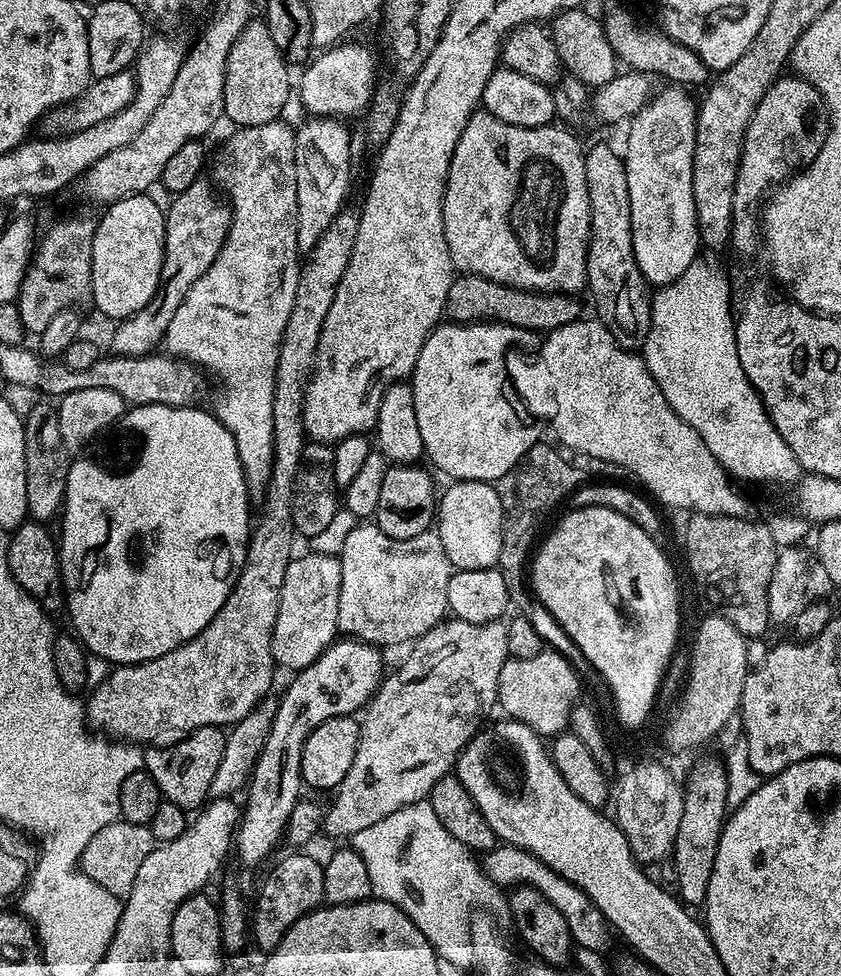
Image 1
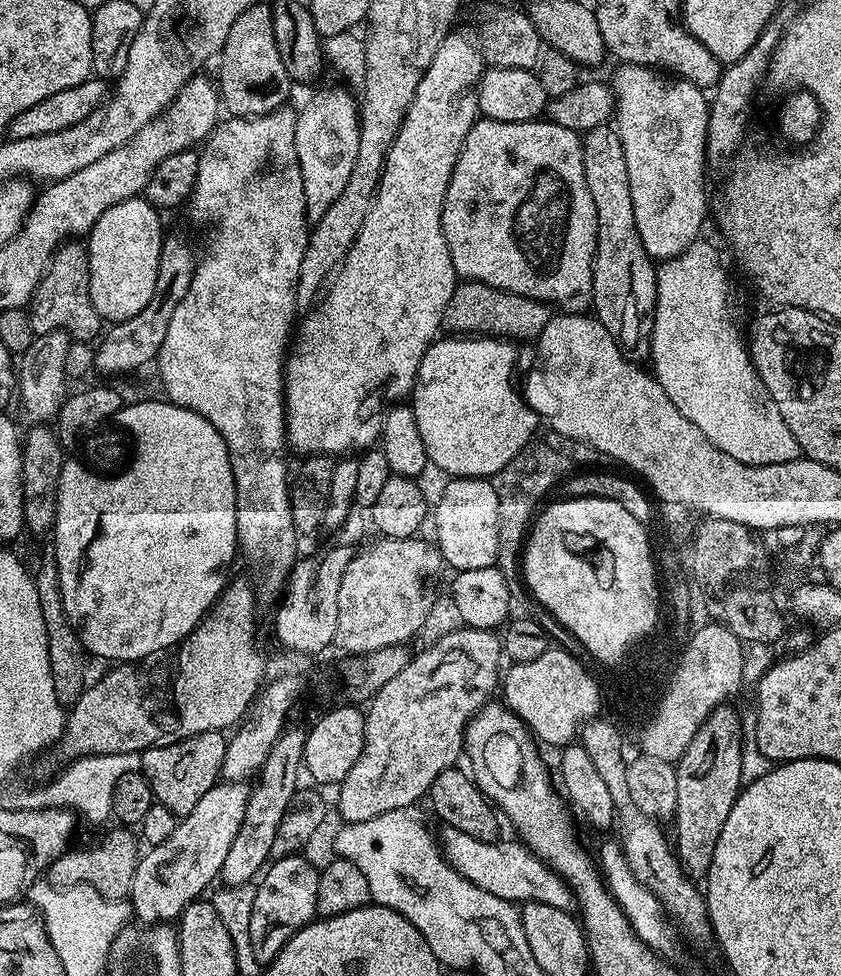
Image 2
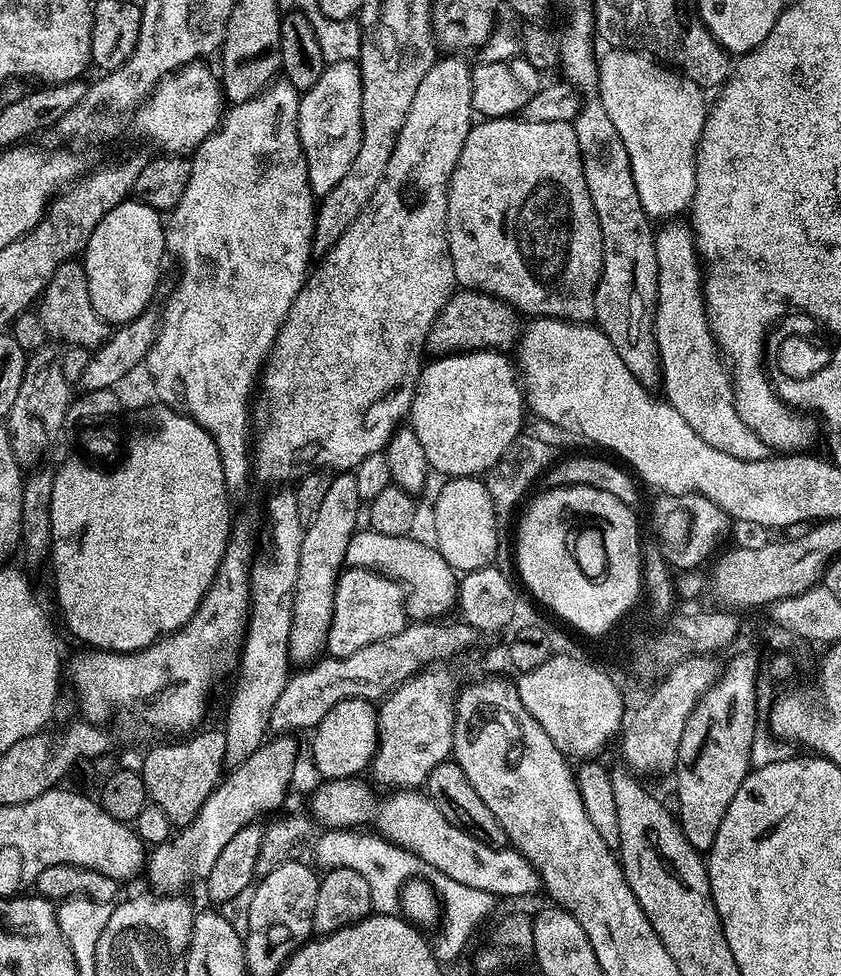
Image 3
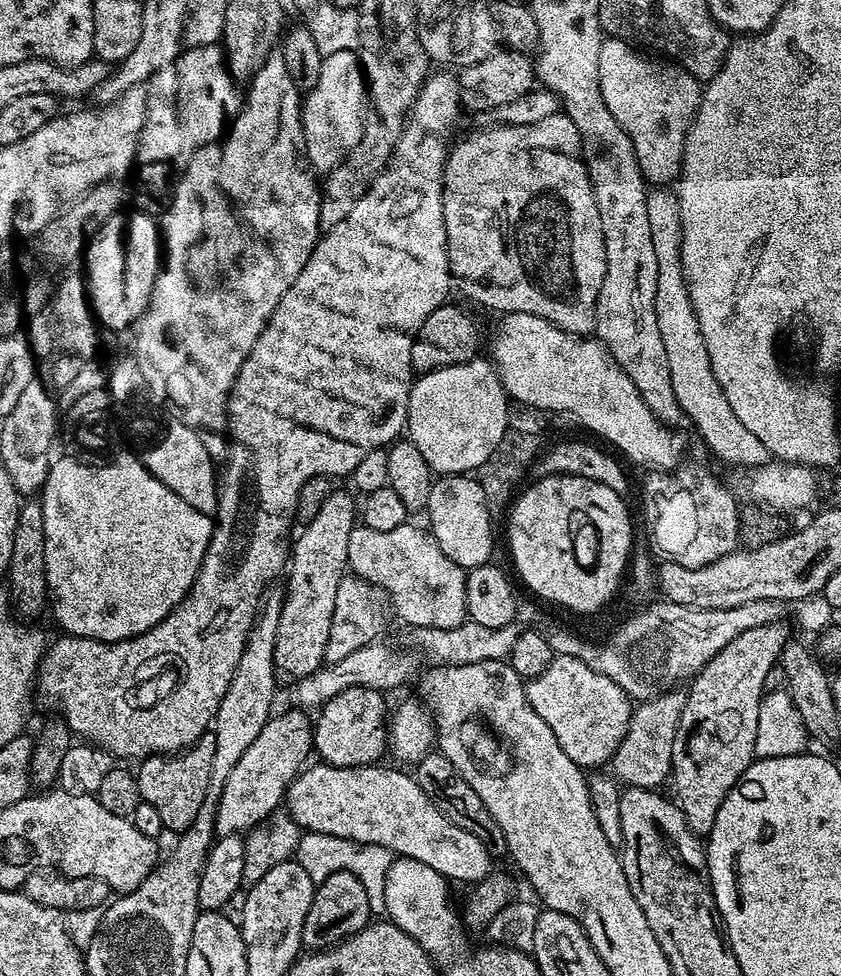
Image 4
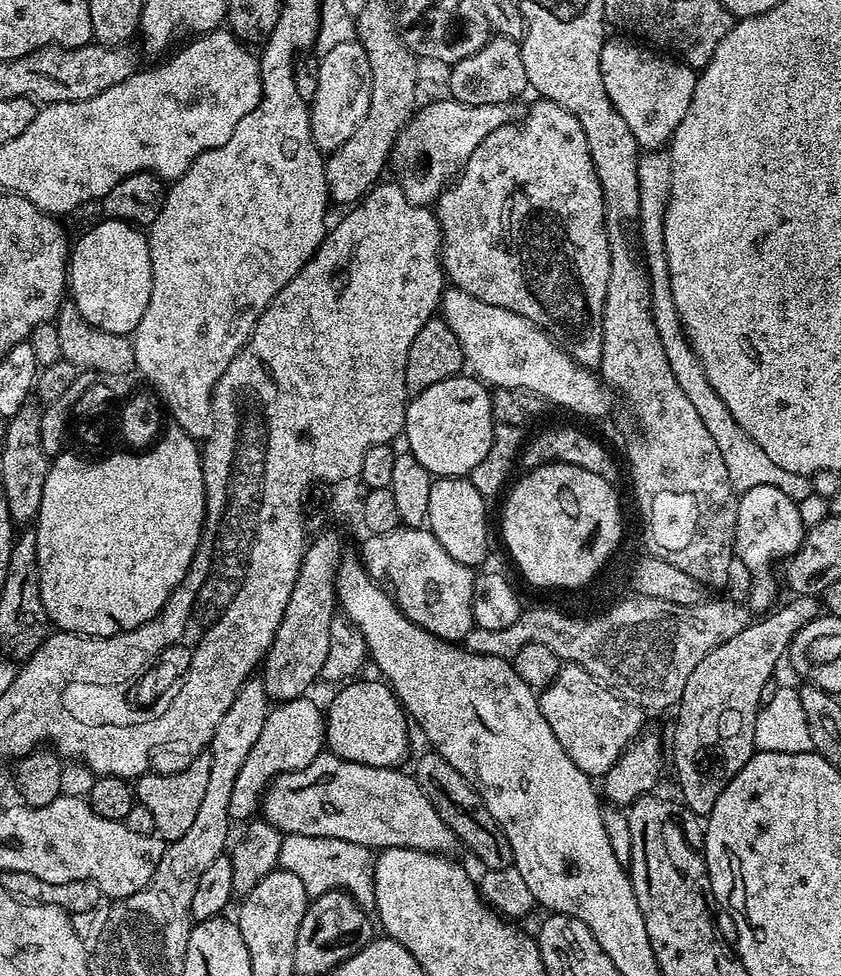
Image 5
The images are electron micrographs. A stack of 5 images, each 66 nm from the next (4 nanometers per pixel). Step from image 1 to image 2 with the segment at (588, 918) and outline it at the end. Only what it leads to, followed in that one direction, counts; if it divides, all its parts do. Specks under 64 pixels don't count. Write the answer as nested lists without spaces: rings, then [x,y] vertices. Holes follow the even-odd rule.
[[[445,827],[443,831],[442,851],[448,863],[454,870],[458,870],[458,874],[474,882],[474,886],[494,894],[494,898],[513,902],[546,902],[546,906],[567,912],[577,907],[572,887],[549,864],[543,864],[519,839],[501,838],[482,842],[478,838],[470,838],[470,834],[462,834],[462,830]]]

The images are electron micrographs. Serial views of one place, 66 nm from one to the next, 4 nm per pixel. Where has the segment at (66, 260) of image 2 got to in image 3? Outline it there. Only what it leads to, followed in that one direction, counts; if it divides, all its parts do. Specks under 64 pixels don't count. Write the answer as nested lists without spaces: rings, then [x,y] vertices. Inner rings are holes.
[[[79,259],[64,261],[50,278],[44,288],[43,296],[38,300],[38,315],[45,333],[52,336],[64,346],[82,346],[95,350],[108,339],[110,325],[94,310],[94,302],[90,302],[90,290],[86,282],[86,270]]]

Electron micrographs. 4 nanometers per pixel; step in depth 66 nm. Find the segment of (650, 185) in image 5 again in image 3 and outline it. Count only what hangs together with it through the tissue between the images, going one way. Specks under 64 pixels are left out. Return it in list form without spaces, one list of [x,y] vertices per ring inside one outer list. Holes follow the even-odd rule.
[[[684,222],[661,227],[664,229],[655,233],[658,290],[654,323],[663,399],[674,406],[674,410],[686,418],[694,434],[714,446],[714,450],[743,460],[764,460],[770,454],[769,444],[740,417],[729,365],[708,324],[702,257],[696,251],[695,235],[687,223],[680,223]]]

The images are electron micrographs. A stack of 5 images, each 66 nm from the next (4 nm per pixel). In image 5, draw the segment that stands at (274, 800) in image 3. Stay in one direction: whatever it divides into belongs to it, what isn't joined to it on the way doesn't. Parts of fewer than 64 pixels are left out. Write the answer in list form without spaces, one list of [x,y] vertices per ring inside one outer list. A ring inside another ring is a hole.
[[[308,699],[285,700],[269,711],[266,726],[262,726],[262,734],[258,734],[258,742],[254,742],[250,754],[246,754],[246,762],[242,762],[242,770],[238,770],[238,778],[234,778],[234,794],[230,794],[228,811],[233,821],[251,821],[261,811],[262,797],[277,776],[310,766],[310,762],[314,762],[314,758],[325,751],[326,716],[321,705],[319,708],[314,701]]]

